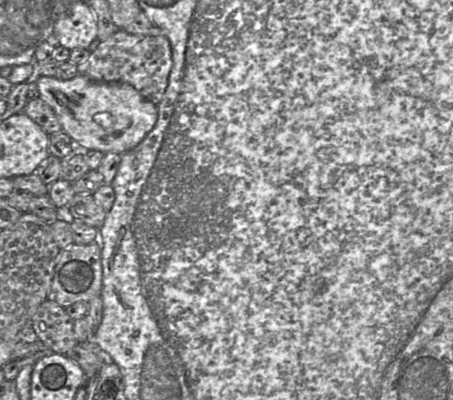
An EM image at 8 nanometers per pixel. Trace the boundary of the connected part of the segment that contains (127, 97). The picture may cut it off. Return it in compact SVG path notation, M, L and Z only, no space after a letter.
M36 75L40 96L54 111L62 131L81 147L123 154L139 144L154 127L158 108L124 82L94 81L83 75L69 80Z

